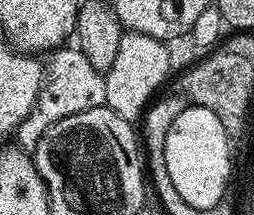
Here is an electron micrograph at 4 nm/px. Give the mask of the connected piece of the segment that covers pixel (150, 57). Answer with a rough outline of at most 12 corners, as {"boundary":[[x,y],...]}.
{"boundary":[[123,32],[104,73],[108,108],[139,120],[167,82],[169,48]]}

